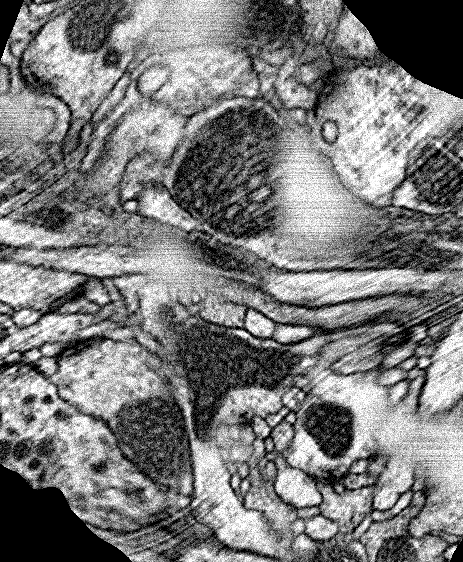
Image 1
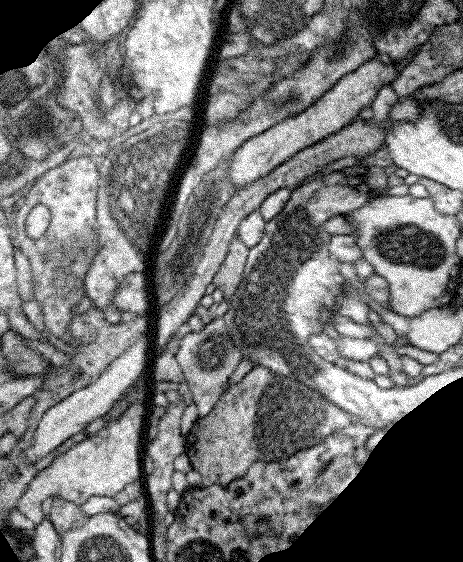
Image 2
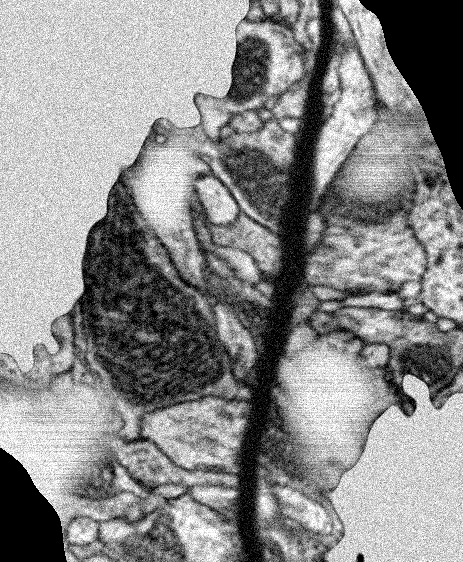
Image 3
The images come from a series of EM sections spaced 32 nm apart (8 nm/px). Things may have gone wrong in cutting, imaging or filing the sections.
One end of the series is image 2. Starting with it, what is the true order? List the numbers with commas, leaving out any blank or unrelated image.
2, 1, 3

